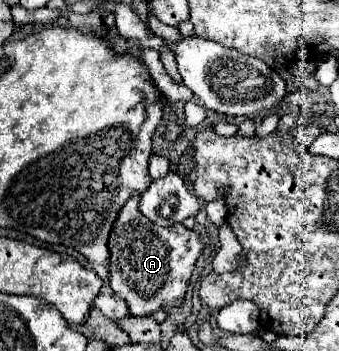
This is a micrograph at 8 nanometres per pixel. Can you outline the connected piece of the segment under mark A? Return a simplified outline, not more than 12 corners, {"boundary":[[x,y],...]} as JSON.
{"boundary":[[120,210],[110,286],[130,314],[182,304],[204,244]]}

